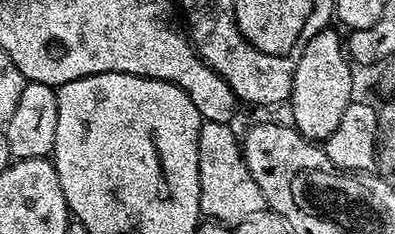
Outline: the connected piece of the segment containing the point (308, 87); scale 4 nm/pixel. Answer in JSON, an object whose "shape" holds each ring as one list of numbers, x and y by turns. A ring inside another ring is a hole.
{"shape":[[320,32,304,48,296,73,291,73,290,101,294,112,294,127,313,142,323,142,338,126,350,103,353,65,346,55,342,36,336,32],[345,56,345,57,344,57],[349,64,349,65,348,65]]}

